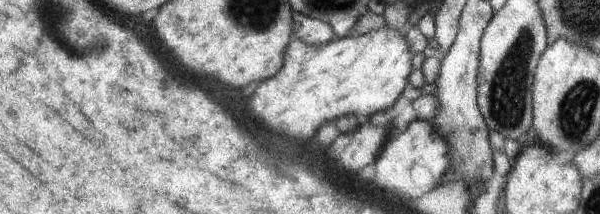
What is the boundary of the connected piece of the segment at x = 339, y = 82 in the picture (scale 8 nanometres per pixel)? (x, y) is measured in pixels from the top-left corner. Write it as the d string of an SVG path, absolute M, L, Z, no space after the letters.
M378 28L368 34L346 36L323 44L307 45L300 38L293 35L289 48L286 49L284 66L272 78L269 78L256 90L254 98L250 100L250 108L270 130L282 132L290 138L308 140L316 128L332 118L352 114L360 120L376 112L390 110L391 106L402 90L408 86L408 74L412 71L410 60L412 52L404 38L404 33L396 32L392 28Z

